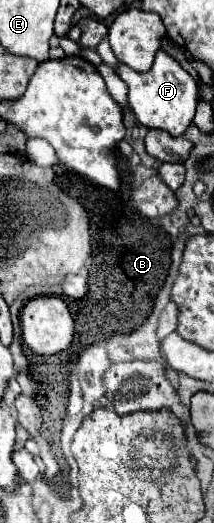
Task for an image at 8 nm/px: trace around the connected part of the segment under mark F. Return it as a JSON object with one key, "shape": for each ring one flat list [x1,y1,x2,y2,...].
{"shape":[[157,51,155,63,147,73,135,73,127,65,119,65,117,75,127,83,127,103,137,119,147,129,161,129,173,137,185,133,195,117,197,81,167,53]]}

